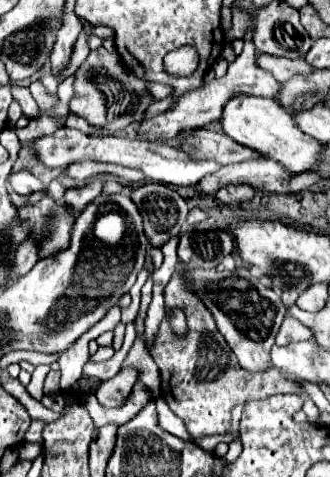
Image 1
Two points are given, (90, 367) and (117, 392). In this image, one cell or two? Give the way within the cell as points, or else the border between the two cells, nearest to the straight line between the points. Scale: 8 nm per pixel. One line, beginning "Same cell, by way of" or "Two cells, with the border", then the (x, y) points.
Two cells, with the border (101, 382), (111, 379), (115, 374), (118, 374), (122, 368)

